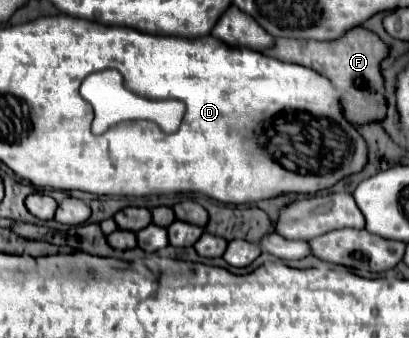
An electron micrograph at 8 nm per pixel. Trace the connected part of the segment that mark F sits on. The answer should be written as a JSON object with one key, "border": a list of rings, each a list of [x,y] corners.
{"border":[[[362,26],[346,32],[346,36],[332,40],[332,42],[280,38],[280,40],[276,40],[276,46],[270,50],[264,50],[264,54],[274,56],[282,62],[292,62],[292,64],[312,68],[318,74],[326,76],[346,96],[352,96],[348,100],[344,98],[344,106],[346,106],[344,116],[348,122],[352,122],[356,126],[382,122],[390,114],[390,104],[384,94],[384,78],[382,78],[382,68],[380,68],[382,60],[388,58],[390,50],[384,44],[384,40],[380,40],[374,32],[370,32]]]}

